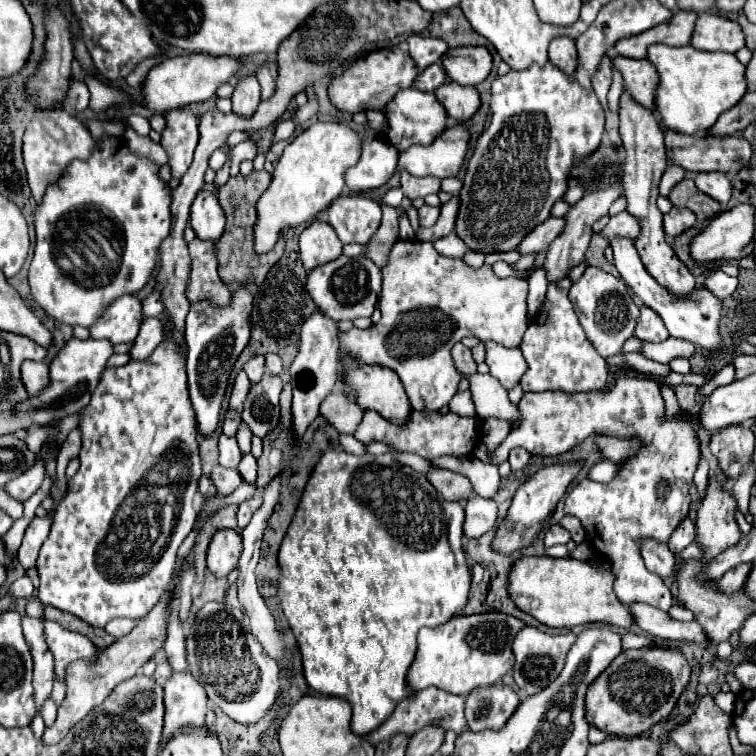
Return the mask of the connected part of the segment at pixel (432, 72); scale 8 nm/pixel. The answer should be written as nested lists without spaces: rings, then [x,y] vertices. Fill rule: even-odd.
[[[433,64],[429,68],[425,68],[417,80],[415,80],[415,88],[423,90],[423,92],[435,92],[439,86],[443,86],[449,78],[445,76],[445,70],[441,68],[441,64]]]

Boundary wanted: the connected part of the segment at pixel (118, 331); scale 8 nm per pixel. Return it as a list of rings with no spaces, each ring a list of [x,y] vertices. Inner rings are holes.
[[[119,296],[109,304],[105,314],[89,328],[91,338],[109,338],[113,344],[137,338],[143,320],[141,300],[137,296]]]

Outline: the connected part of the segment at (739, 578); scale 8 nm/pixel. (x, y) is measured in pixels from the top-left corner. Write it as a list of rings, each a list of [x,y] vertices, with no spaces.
[[[739,564],[739,566],[731,568],[731,570],[727,570],[727,572],[723,574],[723,578],[719,580],[721,590],[723,590],[725,594],[737,592],[737,590],[745,584],[745,576],[749,576],[749,568],[751,568],[751,564]]]

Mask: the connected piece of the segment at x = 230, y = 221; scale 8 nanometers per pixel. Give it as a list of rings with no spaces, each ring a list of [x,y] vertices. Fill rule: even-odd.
[[[253,170],[249,176],[237,176],[237,178],[229,178],[229,182],[225,186],[219,188],[219,204],[223,206],[225,214],[227,214],[227,228],[223,238],[215,244],[215,254],[217,254],[217,262],[219,262],[219,276],[225,284],[263,284],[265,274],[269,272],[269,268],[283,256],[285,250],[285,236],[281,234],[281,240],[275,244],[273,250],[269,250],[269,254],[265,256],[257,256],[253,252],[253,226],[257,220],[257,200],[261,198],[261,194],[269,188],[271,184],[271,174],[267,170]]]

